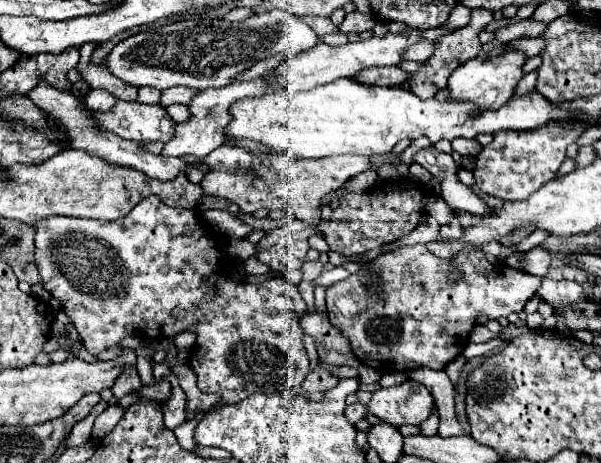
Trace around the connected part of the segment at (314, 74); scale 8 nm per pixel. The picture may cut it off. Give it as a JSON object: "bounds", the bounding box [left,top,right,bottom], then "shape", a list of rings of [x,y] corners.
{"bounds":[276,27,422,91],"shape":[[[408,27],[404,35],[392,35],[388,33],[386,37],[372,37],[368,41],[356,41],[356,43],[346,43],[340,47],[330,47],[326,43],[318,43],[316,47],[312,47],[310,51],[302,51],[286,61],[282,61],[276,71],[278,71],[278,83],[280,89],[286,85],[294,85],[300,91],[308,91],[314,89],[318,85],[326,85],[330,81],[336,81],[340,77],[352,77],[362,69],[368,67],[386,67],[386,65],[398,65],[402,61],[402,53],[408,45],[414,45],[422,41],[420,37],[420,29],[412,29]]]}

